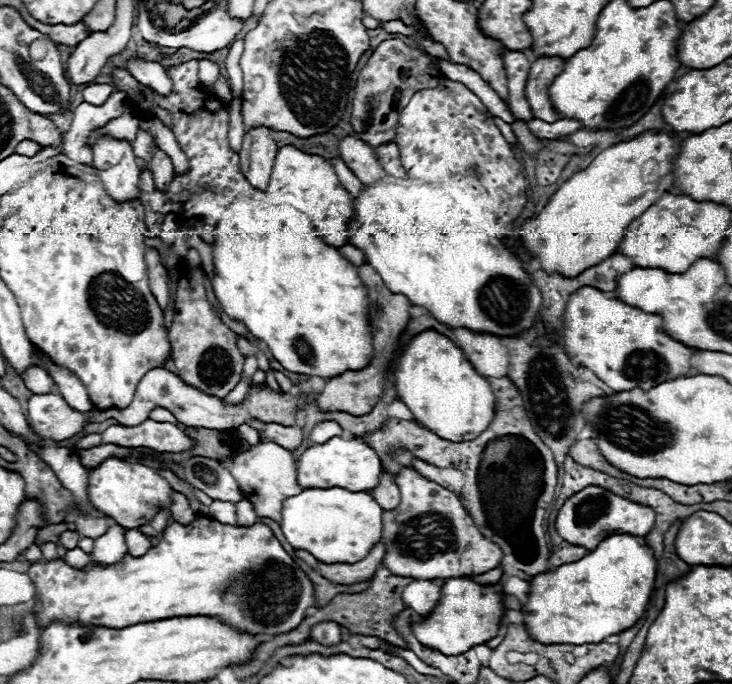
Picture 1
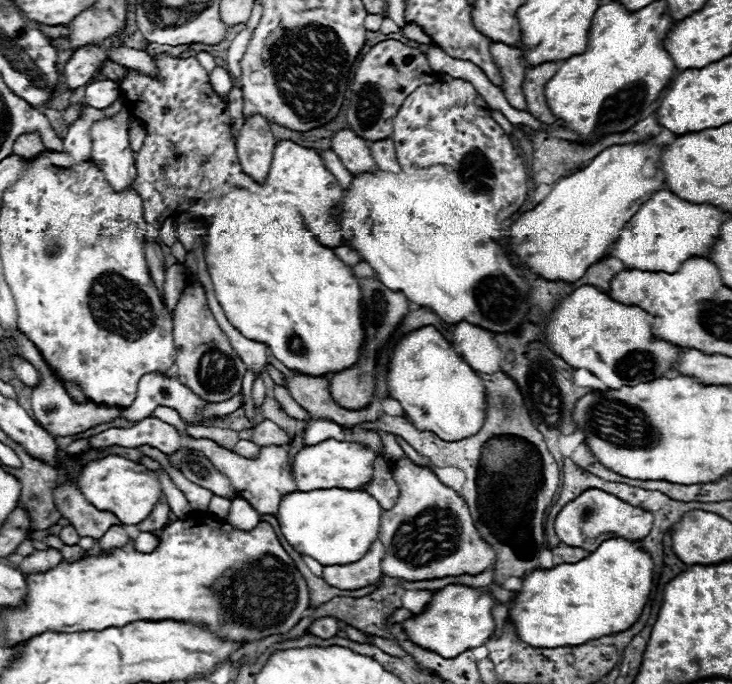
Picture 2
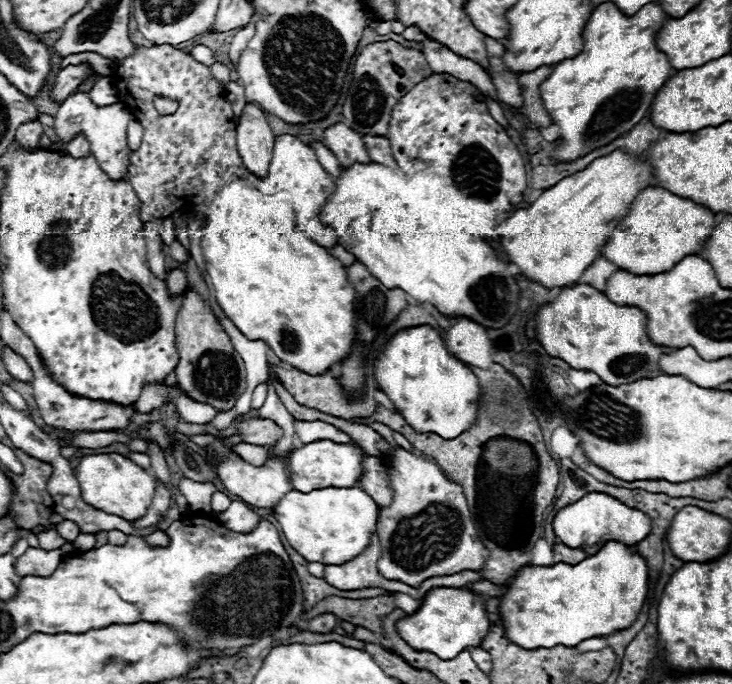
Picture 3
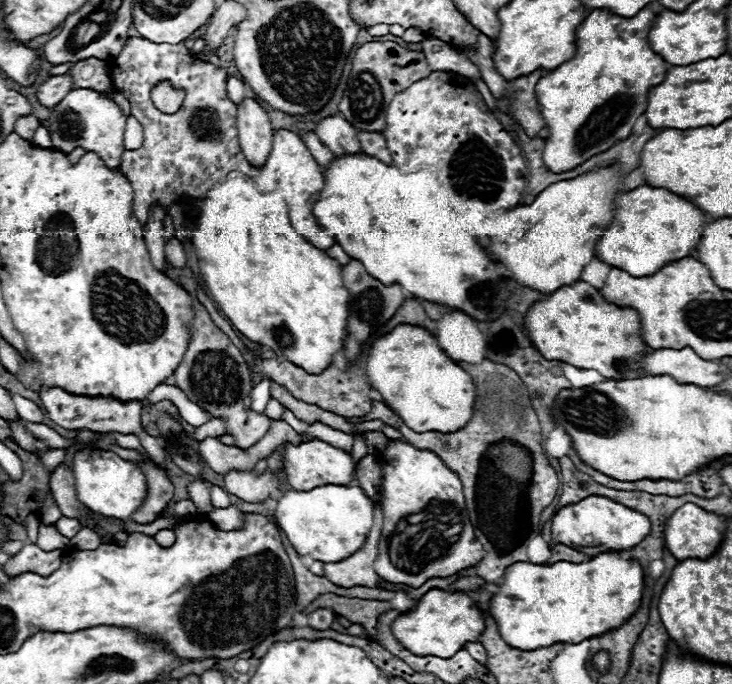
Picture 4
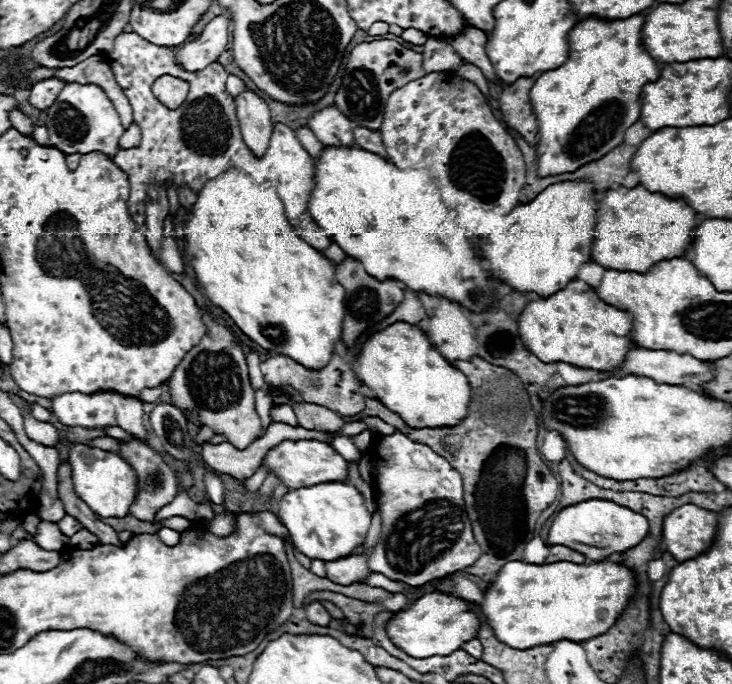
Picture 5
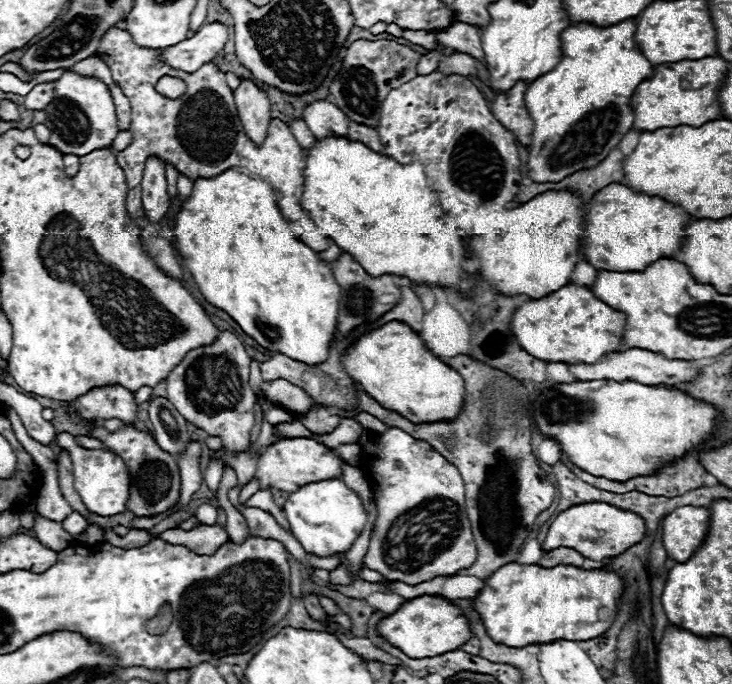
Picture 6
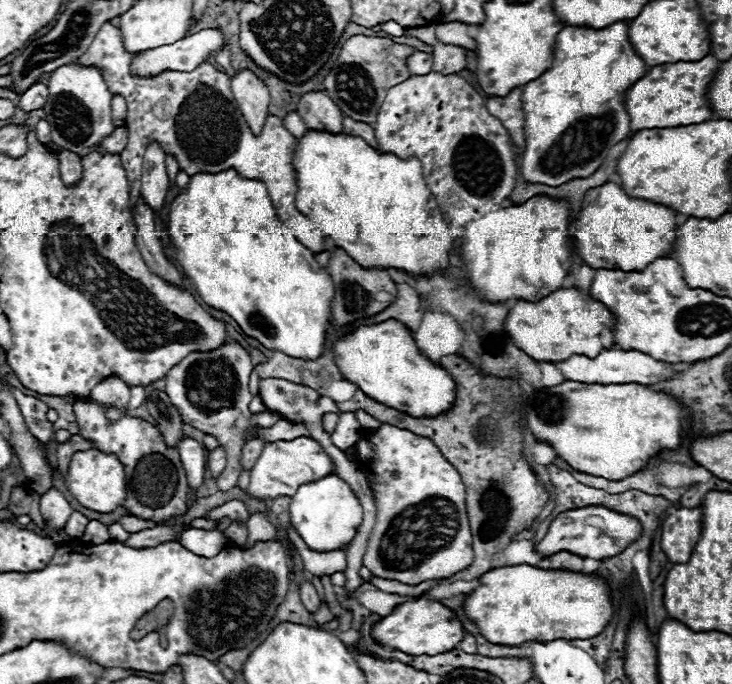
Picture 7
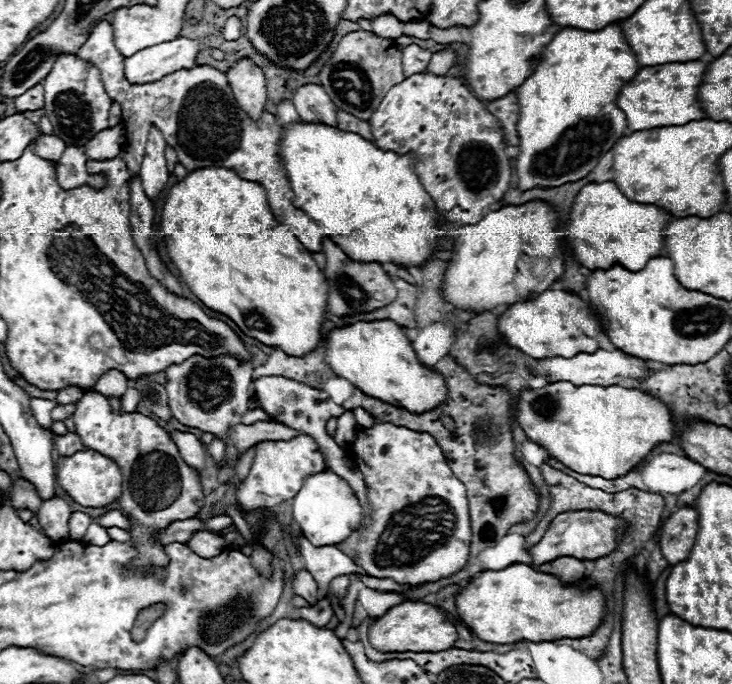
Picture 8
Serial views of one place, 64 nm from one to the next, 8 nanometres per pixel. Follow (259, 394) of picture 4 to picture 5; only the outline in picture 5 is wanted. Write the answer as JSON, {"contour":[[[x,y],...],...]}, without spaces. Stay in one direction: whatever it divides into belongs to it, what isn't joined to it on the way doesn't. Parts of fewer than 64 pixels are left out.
{"contour":[[[260,388],[260,390],[256,390],[254,392],[254,404],[256,404],[256,412],[258,412],[258,416],[262,418],[262,424],[264,424],[264,428],[272,422],[272,418],[270,418],[270,408],[272,408],[272,396],[270,396],[270,390],[268,388]]]}

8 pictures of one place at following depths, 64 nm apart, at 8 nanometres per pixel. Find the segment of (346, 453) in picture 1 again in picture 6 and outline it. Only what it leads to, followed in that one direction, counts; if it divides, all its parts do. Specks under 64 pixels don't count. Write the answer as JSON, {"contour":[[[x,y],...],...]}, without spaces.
{"contour":[[[286,438],[268,446],[264,454],[260,456],[258,468],[256,468],[256,476],[260,478],[260,488],[274,486],[276,490],[286,490],[286,492],[294,492],[300,486],[310,484],[310,482],[338,478],[340,474],[342,474],[340,456],[332,448],[312,438]]]}

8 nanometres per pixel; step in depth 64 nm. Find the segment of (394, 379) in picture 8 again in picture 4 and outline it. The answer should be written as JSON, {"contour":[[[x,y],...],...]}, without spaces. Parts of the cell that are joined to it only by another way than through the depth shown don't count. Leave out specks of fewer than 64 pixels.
{"contour":[[[396,326],[392,332],[380,336],[368,352],[366,376],[372,388],[382,392],[386,406],[412,430],[452,434],[462,430],[472,418],[476,398],[472,376],[448,358],[438,340],[422,326]]]}

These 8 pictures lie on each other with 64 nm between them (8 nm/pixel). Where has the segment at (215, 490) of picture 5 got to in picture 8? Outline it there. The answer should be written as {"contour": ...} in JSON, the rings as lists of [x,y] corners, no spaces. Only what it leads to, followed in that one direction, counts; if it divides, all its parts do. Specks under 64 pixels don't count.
{"contour":[[[214,438],[214,442],[208,446],[208,454],[212,456],[212,460],[216,462],[216,466],[218,466],[218,468],[220,468],[220,466],[222,466],[222,462],[224,462],[224,452],[226,452],[224,442],[222,442],[220,438]]]}

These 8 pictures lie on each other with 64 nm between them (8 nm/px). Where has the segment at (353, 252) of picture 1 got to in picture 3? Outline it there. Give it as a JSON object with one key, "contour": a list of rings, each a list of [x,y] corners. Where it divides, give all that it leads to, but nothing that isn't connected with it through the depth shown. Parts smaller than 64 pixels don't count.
{"contour":[[[334,246],[332,250],[330,250],[330,254],[332,256],[336,256],[344,266],[350,266],[350,264],[354,264],[356,262],[356,256],[354,254],[350,254],[346,248],[342,248],[342,246]]]}

